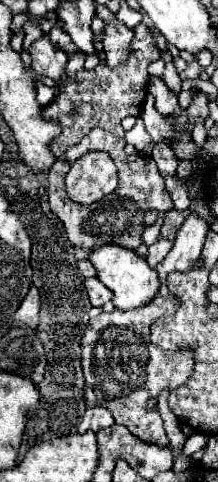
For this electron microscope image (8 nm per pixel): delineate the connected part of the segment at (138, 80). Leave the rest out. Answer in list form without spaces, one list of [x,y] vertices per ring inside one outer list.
[[[140,22],[134,28],[134,46],[132,48],[134,48],[134,54],[130,56],[128,64],[122,64],[118,68],[100,64],[92,70],[80,70],[74,78],[66,78],[66,76],[62,78],[60,94],[48,106],[42,108],[42,118],[58,122],[62,128],[62,134],[56,136],[48,144],[50,152],[56,158],[60,158],[70,146],[78,144],[96,126],[122,138],[124,136],[124,130],[120,126],[122,118],[140,116],[142,102],[146,98],[146,84],[150,80],[148,64],[154,60],[160,60],[160,50],[156,46],[156,38],[144,22]]]

